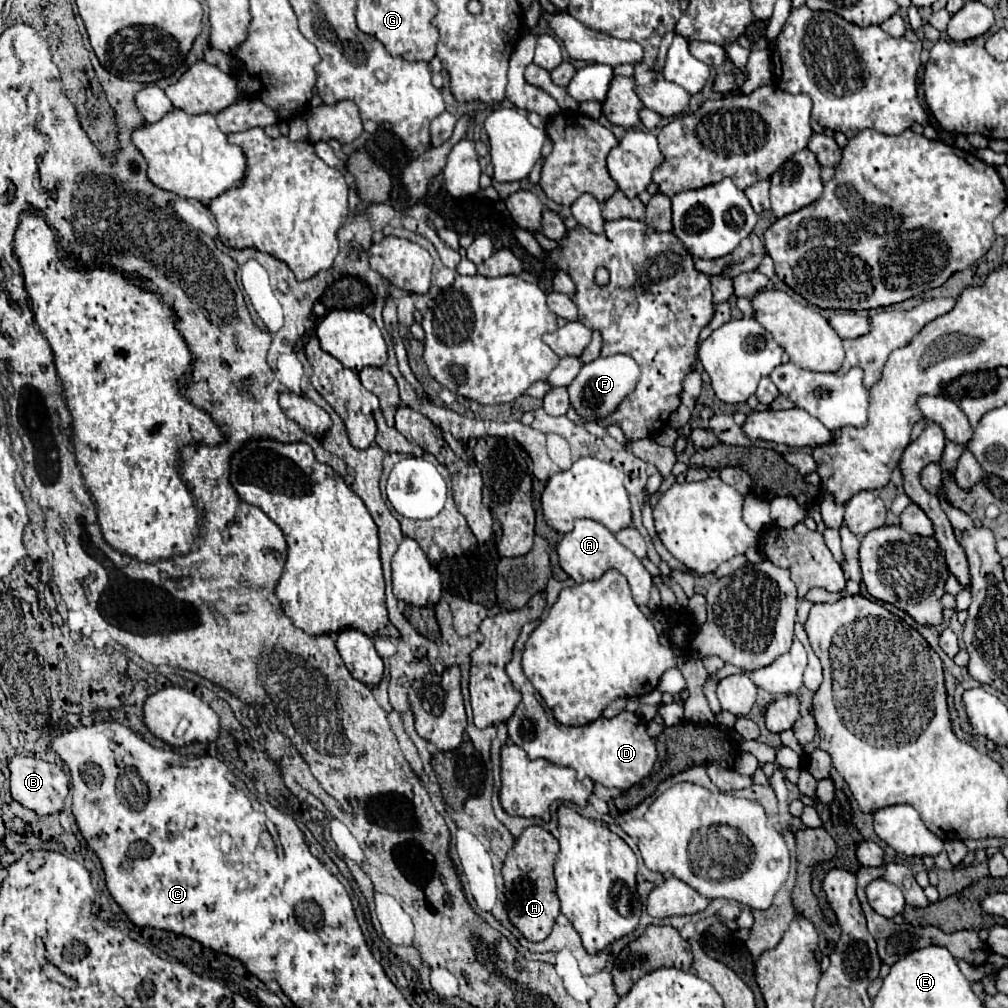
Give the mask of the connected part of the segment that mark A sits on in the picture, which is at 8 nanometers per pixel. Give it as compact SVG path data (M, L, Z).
M577 519L575 521L575 529L571 533L563 535L563 539L561 539L559 547L557 547L557 553L559 553L561 569L575 583L595 581L607 569L615 569L615 571L619 571L621 575L627 577L635 603L637 605L647 605L649 591L651 591L651 575L649 575L649 571L641 565L641 561L629 549L625 549L621 543L617 543L613 533L607 527L603 527L601 523L597 523L593 519Z

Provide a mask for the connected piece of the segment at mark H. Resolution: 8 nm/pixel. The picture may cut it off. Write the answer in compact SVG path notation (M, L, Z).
M535 825L523 831L523 835L515 841L511 853L507 853L503 865L509 921L523 933L527 941L533 943L549 937L551 927L559 915L559 899L553 877L553 863L557 853L559 853L557 839L549 831Z

